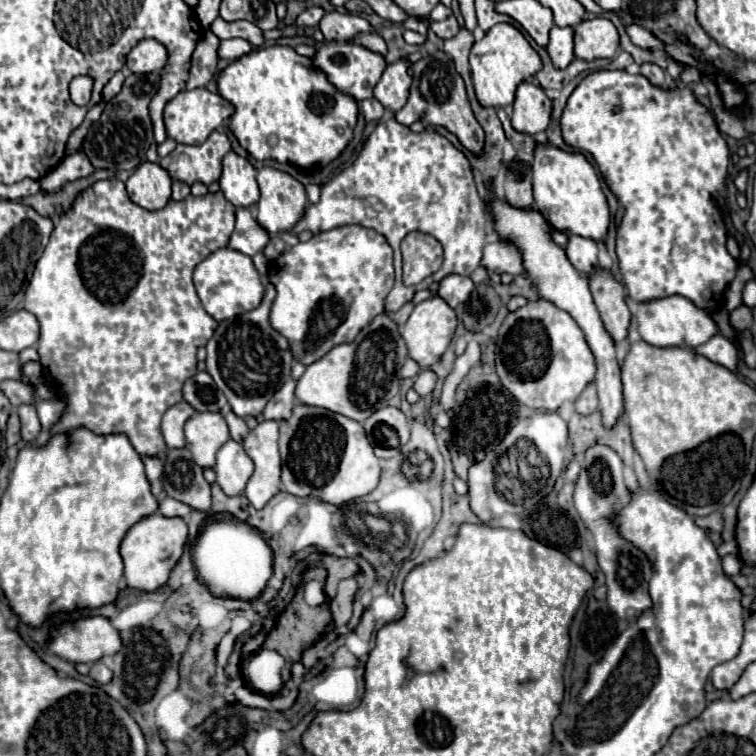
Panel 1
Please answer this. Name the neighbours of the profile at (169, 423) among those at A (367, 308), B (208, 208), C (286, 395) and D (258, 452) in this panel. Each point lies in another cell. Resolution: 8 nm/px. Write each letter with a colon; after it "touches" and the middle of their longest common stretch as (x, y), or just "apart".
A: apart
B: touches (162, 418)
C: apart
D: apart

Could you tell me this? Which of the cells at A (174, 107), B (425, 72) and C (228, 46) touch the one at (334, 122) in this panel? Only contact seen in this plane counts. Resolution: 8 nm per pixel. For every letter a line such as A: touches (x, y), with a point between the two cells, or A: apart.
A: touches (230, 103)
B: apart
C: touches (242, 55)

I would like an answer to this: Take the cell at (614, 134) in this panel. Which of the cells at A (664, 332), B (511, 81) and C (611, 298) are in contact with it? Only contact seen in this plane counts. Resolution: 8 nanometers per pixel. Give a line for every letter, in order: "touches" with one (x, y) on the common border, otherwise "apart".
A: touches (680, 295)
B: apart
C: touches (624, 288)

